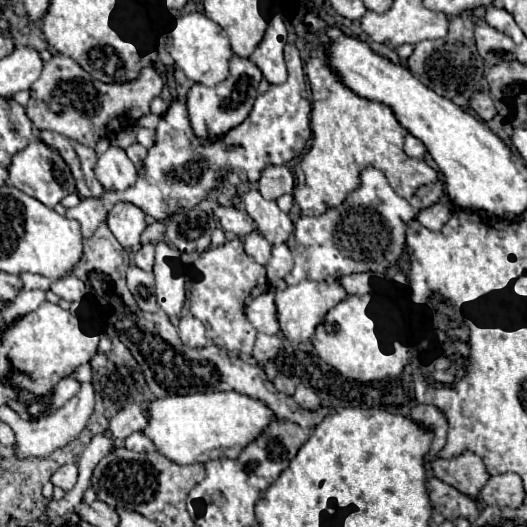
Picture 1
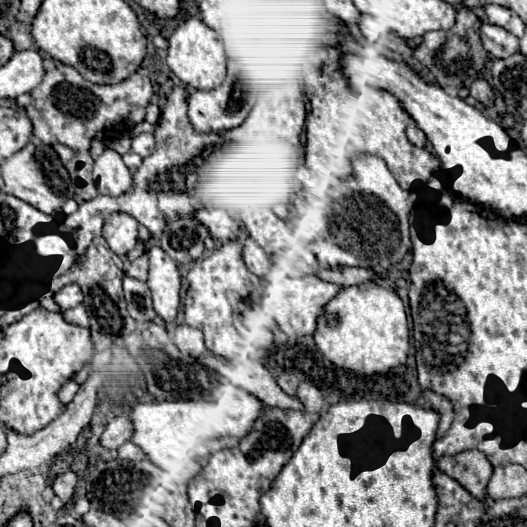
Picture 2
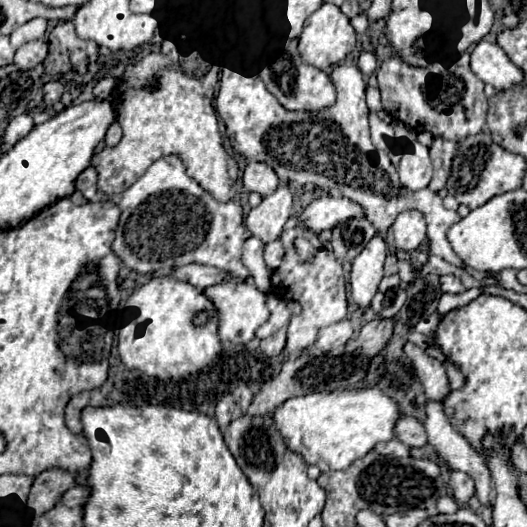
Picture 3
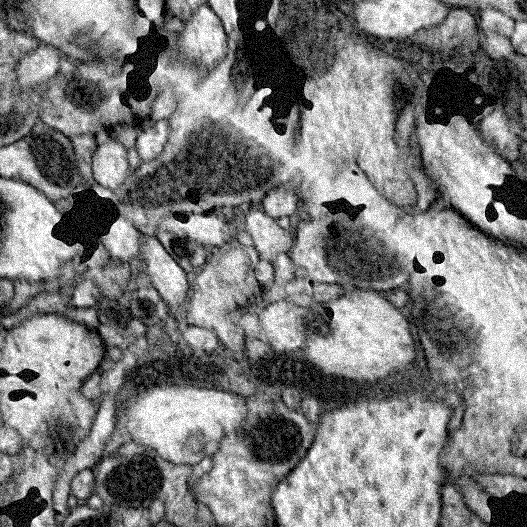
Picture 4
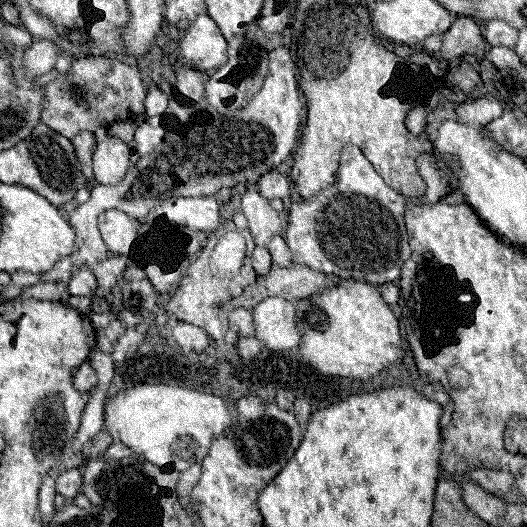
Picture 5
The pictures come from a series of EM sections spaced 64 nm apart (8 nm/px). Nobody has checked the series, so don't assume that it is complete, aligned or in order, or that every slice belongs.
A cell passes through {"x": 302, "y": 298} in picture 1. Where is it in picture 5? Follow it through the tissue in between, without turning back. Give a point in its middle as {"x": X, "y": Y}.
{"x": 274, "y": 318}

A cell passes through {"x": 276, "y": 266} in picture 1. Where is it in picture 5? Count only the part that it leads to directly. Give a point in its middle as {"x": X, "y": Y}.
{"x": 281, "y": 254}

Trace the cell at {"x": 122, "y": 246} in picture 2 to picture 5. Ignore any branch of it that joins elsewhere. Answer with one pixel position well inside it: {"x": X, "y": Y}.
{"x": 119, "y": 232}

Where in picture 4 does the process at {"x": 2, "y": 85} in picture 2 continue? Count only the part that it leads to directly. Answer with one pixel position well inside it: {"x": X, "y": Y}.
{"x": 37, "y": 68}

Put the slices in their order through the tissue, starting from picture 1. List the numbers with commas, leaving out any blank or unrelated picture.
1, 2, 3, 4, 5

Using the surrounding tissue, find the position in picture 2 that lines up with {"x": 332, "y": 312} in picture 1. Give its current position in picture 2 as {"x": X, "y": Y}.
{"x": 335, "y": 305}

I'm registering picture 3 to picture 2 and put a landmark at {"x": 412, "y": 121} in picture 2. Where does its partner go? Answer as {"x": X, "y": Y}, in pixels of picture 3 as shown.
{"x": 115, "y": 128}

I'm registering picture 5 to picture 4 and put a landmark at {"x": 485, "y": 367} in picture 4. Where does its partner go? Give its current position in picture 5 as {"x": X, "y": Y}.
{"x": 468, "y": 369}

